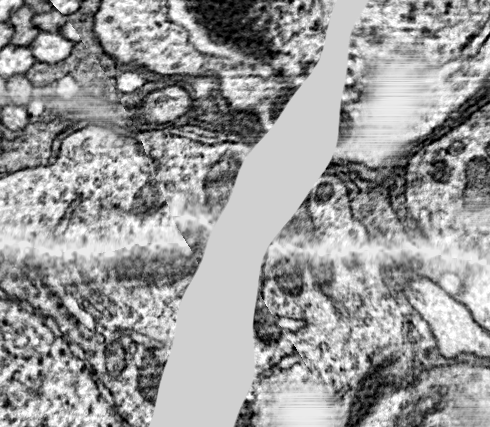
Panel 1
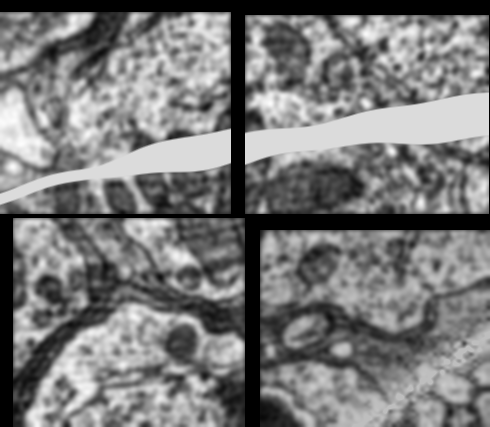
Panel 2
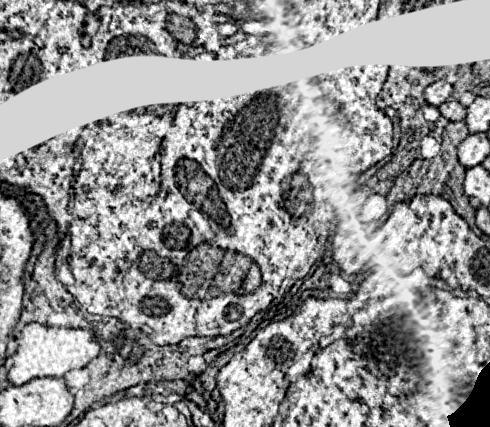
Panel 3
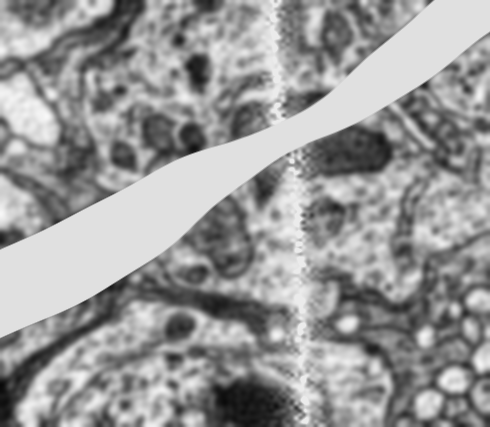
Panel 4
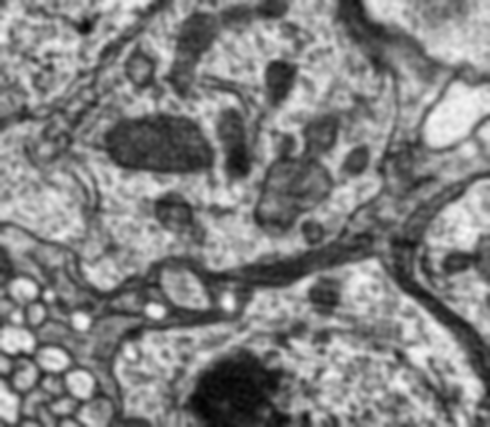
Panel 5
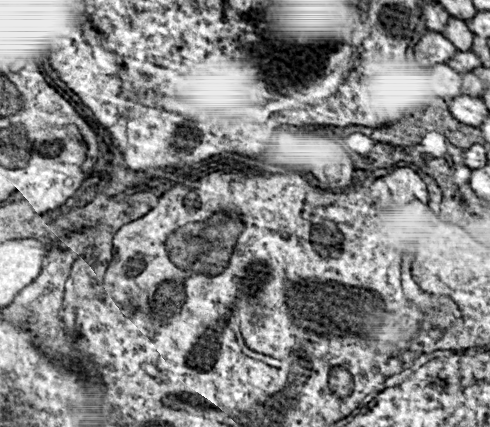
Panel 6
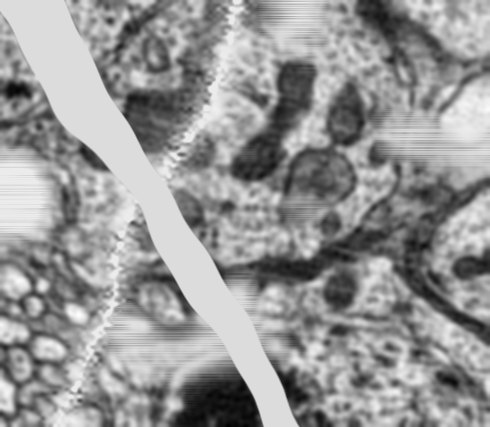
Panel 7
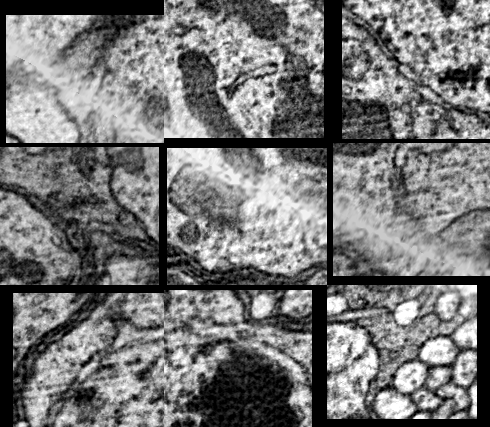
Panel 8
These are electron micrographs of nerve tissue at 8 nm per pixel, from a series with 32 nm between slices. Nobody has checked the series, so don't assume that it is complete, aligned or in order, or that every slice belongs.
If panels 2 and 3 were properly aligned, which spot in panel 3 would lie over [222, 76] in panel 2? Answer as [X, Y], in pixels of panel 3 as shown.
[147, 159]

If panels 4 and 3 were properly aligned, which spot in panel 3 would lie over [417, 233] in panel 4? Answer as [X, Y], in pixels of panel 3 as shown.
[348, 98]

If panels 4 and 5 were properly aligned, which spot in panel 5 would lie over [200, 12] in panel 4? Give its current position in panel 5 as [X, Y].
[278, 19]

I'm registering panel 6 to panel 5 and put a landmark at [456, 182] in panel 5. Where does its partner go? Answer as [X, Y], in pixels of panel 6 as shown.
[17, 203]

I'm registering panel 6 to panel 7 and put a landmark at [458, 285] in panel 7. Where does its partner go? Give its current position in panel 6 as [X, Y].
[61, 130]

